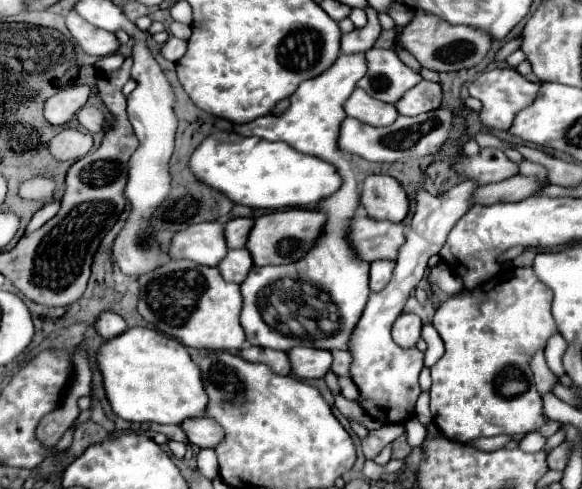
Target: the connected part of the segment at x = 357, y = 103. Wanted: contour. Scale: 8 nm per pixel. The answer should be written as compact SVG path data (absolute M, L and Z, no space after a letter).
M359 87L351 93L351 97L343 105L343 109L345 109L347 117L355 117L355 119L359 119L363 123L369 123L369 125L375 125L375 127L391 125L399 115L395 105L373 99Z

